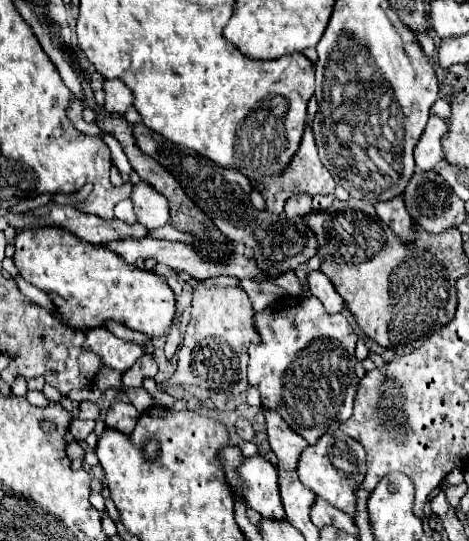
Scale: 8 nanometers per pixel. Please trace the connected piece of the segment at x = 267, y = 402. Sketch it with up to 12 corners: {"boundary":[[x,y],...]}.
{"boundary":[[318,297],[254,313],[248,383],[310,445],[352,415],[356,333]]}

